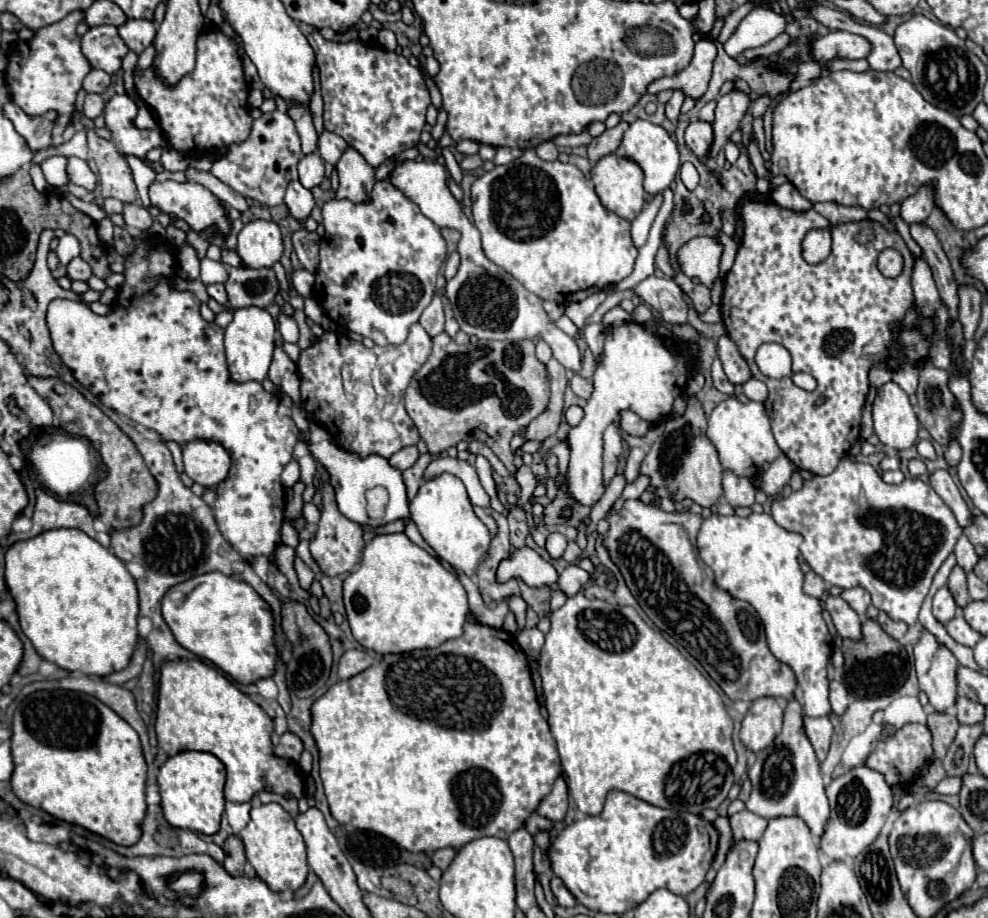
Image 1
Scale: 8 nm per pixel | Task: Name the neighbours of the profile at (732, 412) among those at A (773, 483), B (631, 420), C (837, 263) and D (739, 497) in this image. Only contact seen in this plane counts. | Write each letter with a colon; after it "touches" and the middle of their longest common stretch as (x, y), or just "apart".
A: touches (771, 462)
B: apart
C: touches (771, 428)
D: touches (737, 474)

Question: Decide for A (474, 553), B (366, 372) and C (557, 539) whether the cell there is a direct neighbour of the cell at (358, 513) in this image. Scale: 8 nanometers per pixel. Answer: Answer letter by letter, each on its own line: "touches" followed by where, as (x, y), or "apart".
A: touches (409, 508)
B: touches (359, 454)
C: apart

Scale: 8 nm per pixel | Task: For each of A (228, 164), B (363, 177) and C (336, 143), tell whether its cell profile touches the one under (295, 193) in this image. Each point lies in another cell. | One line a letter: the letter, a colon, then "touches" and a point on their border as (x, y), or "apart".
A: touches (286, 187)
B: apart
C: apart

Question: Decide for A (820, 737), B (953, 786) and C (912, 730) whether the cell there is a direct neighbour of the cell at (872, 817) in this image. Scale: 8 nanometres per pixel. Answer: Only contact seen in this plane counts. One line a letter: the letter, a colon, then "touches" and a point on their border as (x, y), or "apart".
A: apart
B: apart
C: touches (881, 773)

